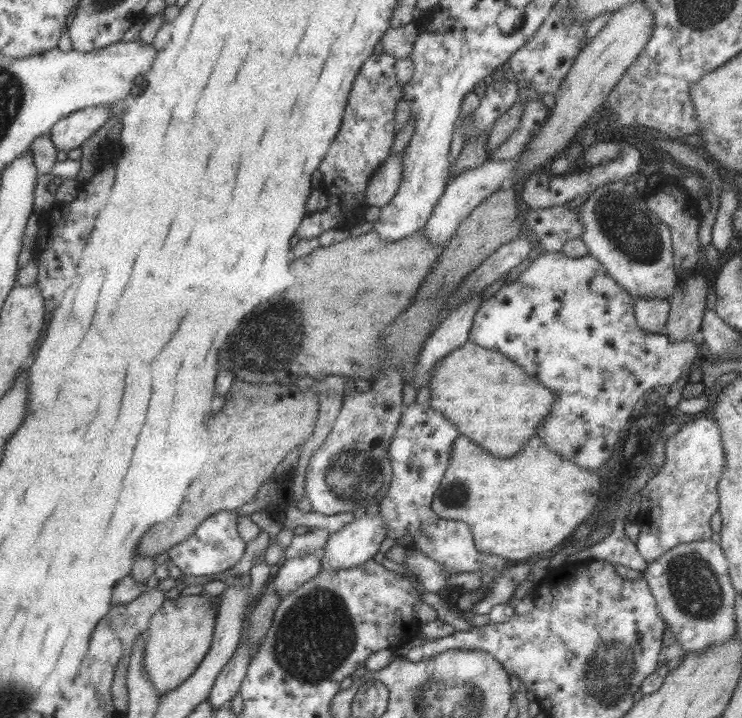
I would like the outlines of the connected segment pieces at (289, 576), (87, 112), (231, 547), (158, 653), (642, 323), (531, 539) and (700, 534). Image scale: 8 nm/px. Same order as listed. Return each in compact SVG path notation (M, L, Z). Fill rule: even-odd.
M322 550L314 553L301 554L297 558L282 560L273 569L269 584L275 595L284 596L294 591L299 585L313 578L320 571L320 556Z
M111 104L89 106L58 120L48 131L55 149L67 153L73 148L81 147L85 140L107 122L110 117L109 108Z
M221 510L207 516L191 535L166 552L169 562L188 576L207 576L229 570L240 560L245 549L245 542L238 535L238 515L237 511Z
M207 594L185 595L165 599L150 616L147 638L143 646L143 673L162 696L177 688L197 668L211 644L218 610Z
M657 298L633 300L633 314L636 323L643 331L663 333L667 316L669 316L669 308L669 300L657 300Z
M457 436L452 445L452 450L449 458L449 465L444 472L443 479L439 484L437 490L435 490L434 498L431 502L431 510L440 518L445 521L451 521L455 524L469 527L475 548L483 555L494 555L500 558L510 561L525 562L526 558L532 556L541 556L543 553L551 551L557 544L561 544L566 538L571 537L571 533L576 529L580 522L583 522L584 518L587 518L589 514L595 510L595 504L599 500L599 493L601 489L601 478L595 474L595 472L587 471L587 469L580 468L574 462L570 462L565 458L562 458L559 454L548 450L543 443L543 440L537 436L533 436L531 439L527 439L525 447L518 451L517 454L510 458L498 458L484 451L477 444L474 444L472 440L467 439L465 436Z
M706 417L687 422L676 434L667 437L664 445L664 464L642 488L635 516L640 531L634 544L646 563L678 544L710 540L709 519L718 511L717 484L725 458L715 420Z

